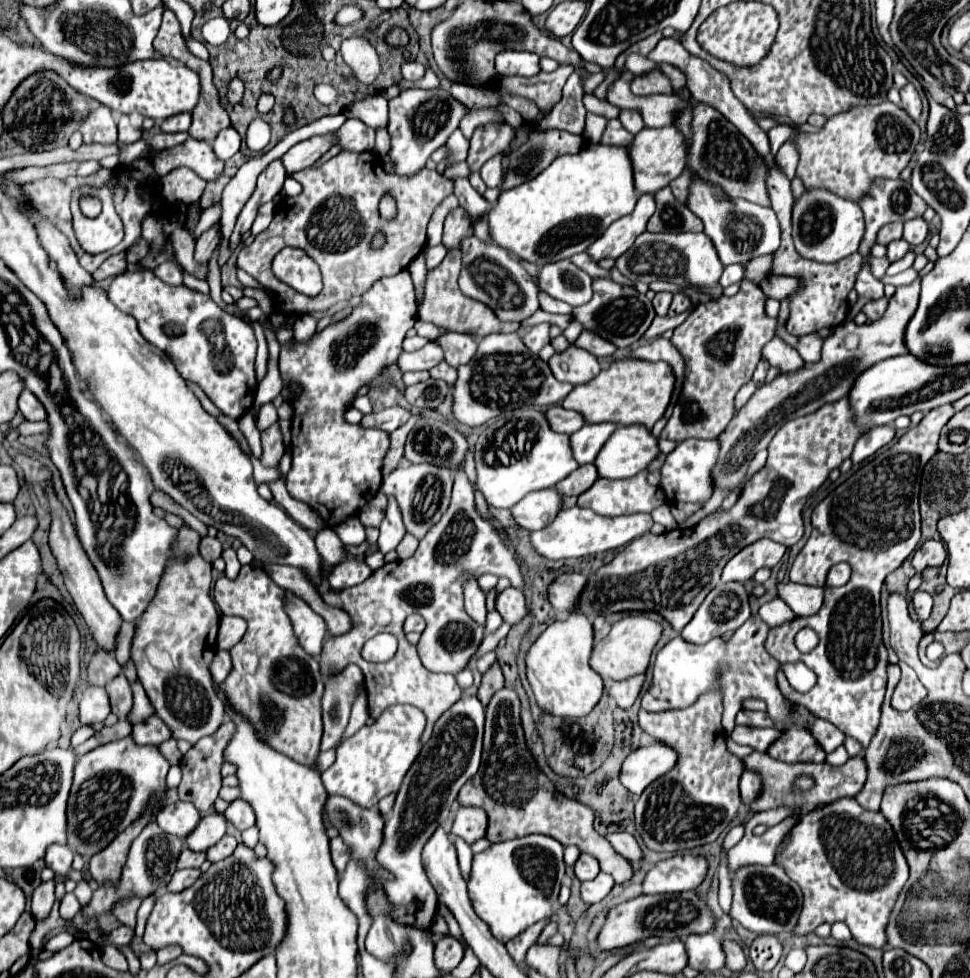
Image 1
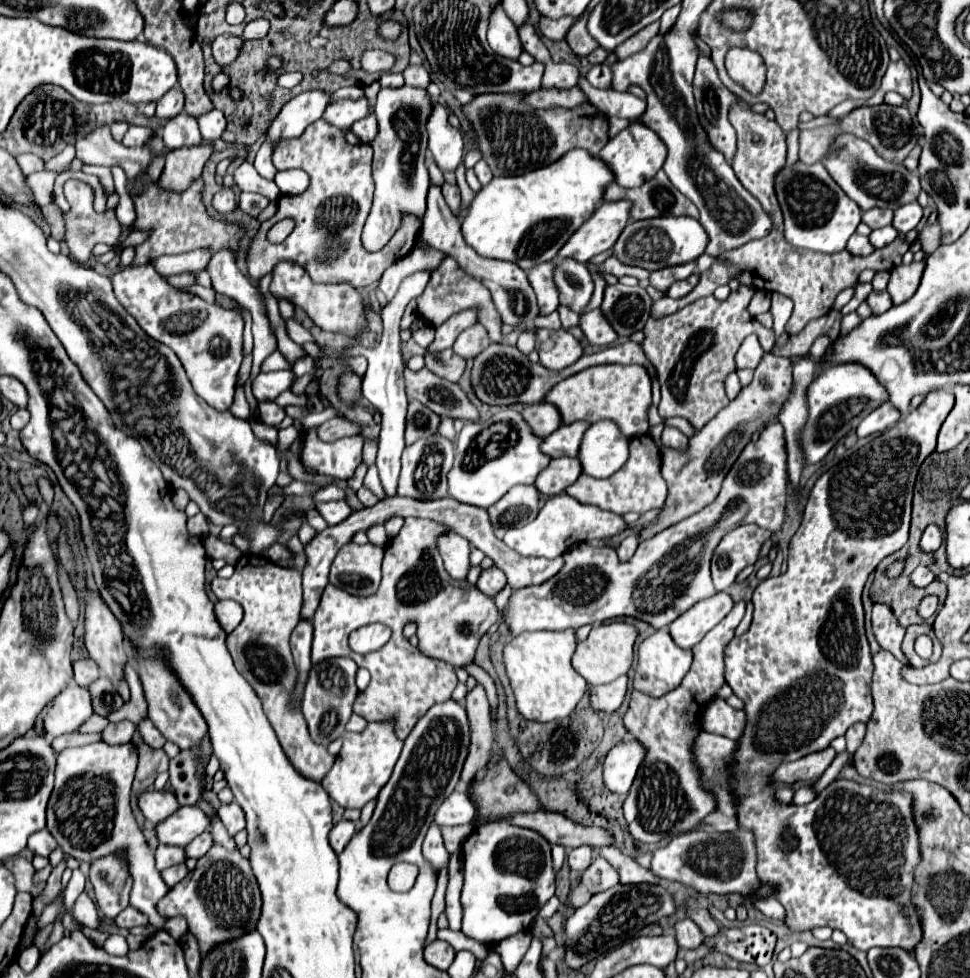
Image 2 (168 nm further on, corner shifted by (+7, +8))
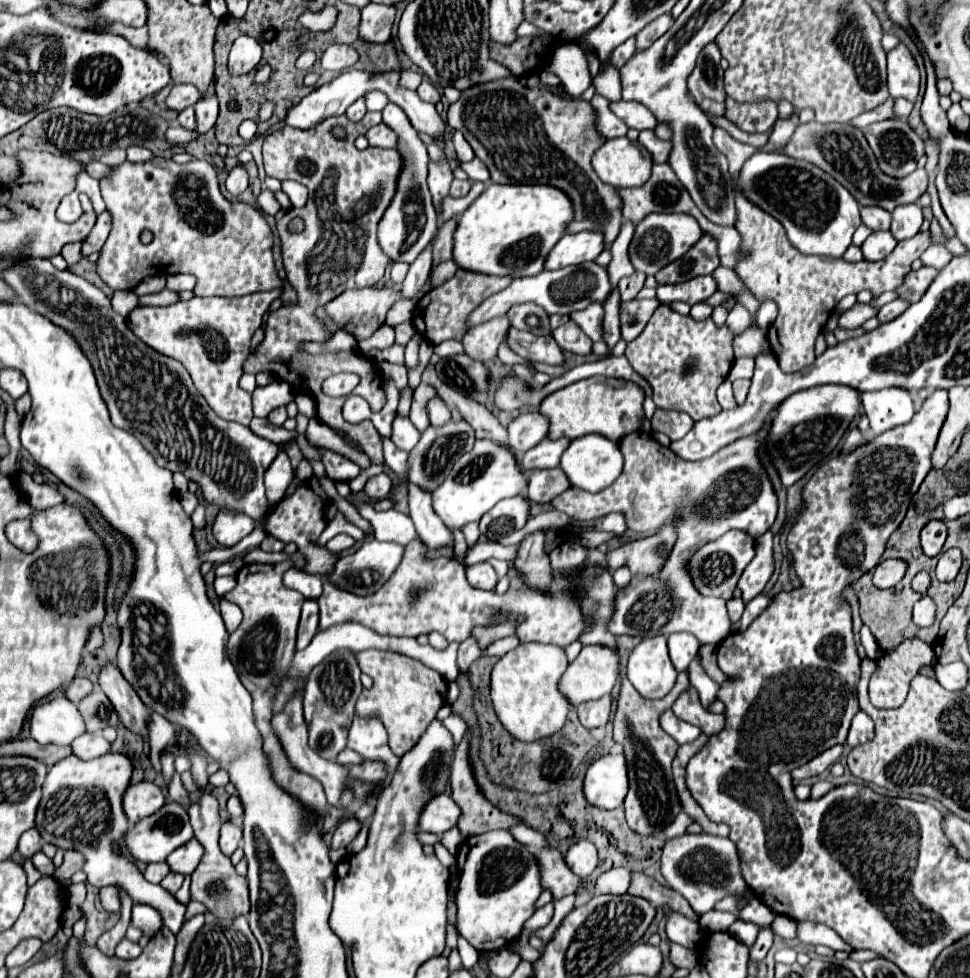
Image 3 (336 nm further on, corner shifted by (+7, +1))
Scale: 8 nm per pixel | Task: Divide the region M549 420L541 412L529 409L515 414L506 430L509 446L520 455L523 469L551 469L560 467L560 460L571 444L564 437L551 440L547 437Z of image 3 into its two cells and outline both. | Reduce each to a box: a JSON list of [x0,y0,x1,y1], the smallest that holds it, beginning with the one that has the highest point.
[[506,409,549,456],[520,437,571,471]]

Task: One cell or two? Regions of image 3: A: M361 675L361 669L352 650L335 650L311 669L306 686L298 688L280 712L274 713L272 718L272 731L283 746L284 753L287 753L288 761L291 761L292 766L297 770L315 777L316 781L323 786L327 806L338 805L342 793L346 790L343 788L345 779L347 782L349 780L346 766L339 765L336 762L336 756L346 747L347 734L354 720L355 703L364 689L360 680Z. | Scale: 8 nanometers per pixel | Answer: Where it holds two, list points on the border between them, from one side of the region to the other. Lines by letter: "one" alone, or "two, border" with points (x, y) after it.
A: two, border (303, 688), (302, 709), (303, 721), (307, 728), (307, 742), (317, 753), (335, 761)

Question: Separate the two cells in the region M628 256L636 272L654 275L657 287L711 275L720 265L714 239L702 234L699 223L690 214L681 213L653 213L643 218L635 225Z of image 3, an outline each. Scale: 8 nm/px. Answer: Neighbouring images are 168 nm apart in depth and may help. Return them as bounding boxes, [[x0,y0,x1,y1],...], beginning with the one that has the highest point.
[[628,214,704,275],[654,235,719,287]]

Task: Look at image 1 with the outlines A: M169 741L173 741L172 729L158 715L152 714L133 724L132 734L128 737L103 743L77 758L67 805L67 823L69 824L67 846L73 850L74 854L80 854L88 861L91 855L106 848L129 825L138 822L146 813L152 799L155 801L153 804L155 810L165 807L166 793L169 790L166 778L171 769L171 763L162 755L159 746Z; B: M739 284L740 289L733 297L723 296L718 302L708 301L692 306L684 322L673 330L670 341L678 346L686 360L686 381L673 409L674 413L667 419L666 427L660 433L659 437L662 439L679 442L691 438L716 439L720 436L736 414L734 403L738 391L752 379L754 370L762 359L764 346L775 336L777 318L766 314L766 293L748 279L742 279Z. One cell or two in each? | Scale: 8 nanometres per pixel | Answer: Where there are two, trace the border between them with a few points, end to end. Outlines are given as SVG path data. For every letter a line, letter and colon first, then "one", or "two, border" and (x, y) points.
A: two, border (130, 736), (138, 743), (158, 746)
B: one

